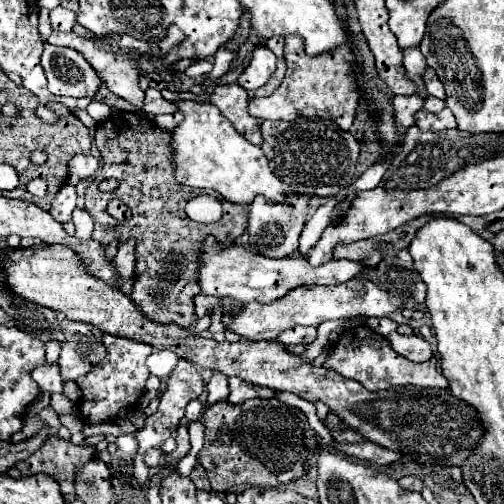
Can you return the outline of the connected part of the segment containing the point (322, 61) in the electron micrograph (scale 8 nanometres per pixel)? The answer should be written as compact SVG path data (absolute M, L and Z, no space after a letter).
M286 35L284 39L284 57L288 65L286 77L270 97L250 99L250 115L256 119L282 121L294 121L296 117L322 117L332 119L342 129L350 129L360 103L360 83L352 75L352 71L358 71L358 57L352 51L350 43L318 57L310 57L304 51L304 39L296 35Z

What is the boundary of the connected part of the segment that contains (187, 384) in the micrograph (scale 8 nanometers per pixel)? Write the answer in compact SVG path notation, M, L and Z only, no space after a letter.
M180 359L178 367L174 369L174 373L170 375L170 379L166 381L166 393L160 397L160 407L158 407L158 411L156 411L154 415L146 417L146 425L136 433L136 439L138 439L138 445L140 445L140 447L138 447L138 453L136 453L136 459L134 459L134 477L136 477L140 483L144 483L146 477L148 477L148 467L146 467L144 461L142 461L144 451L146 451L146 449L152 449L152 447L160 447L162 441L166 441L168 437L174 435L174 431L176 431L180 419L184 417L184 407L186 407L192 399L196 399L202 391L204 391L204 381L202 381L198 369L194 367L194 363L190 363L190 361L186 361L186 359Z

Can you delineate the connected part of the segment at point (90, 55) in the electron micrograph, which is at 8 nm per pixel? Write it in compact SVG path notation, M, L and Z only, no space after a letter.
M170 27L168 33L166 33L166 37L160 39L160 43L158 43L158 49L160 49L160 51L166 49L164 57L160 59L160 53L152 53L152 51L150 51L150 45L148 45L146 41L134 39L134 37L130 37L130 35L112 35L112 37L106 37L106 39L100 39L100 37L86 39L86 37L76 35L74 31L68 31L68 33L52 31L52 35L48 37L48 43L52 43L52 45L70 47L70 49L78 51L78 53L96 69L96 73L100 75L100 79L106 83L106 87L108 87L112 93L116 93L118 97L126 99L128 103L132 103L132 105L136 105L136 107L142 107L142 103L144 103L144 91L142 91L140 85L138 85L138 79L140 79L140 77L138 77L138 75L140 75L140 65L138 65L138 61L140 61L142 57L160 61L160 67L156 67L156 71L160 73L162 81L166 83L166 89L170 89L172 93L178 93L178 89L176 89L174 83L172 83L172 81L174 81L174 73L170 71L172 65L166 61L168 51L172 51L172 47L176 47L178 41L184 41L184 33L182 33L182 31L176 31L176 27Z

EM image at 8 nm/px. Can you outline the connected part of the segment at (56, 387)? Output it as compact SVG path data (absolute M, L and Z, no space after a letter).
M38 365L32 371L32 379L40 385L42 391L46 393L62 393L62 377L60 377L60 369L58 365Z

